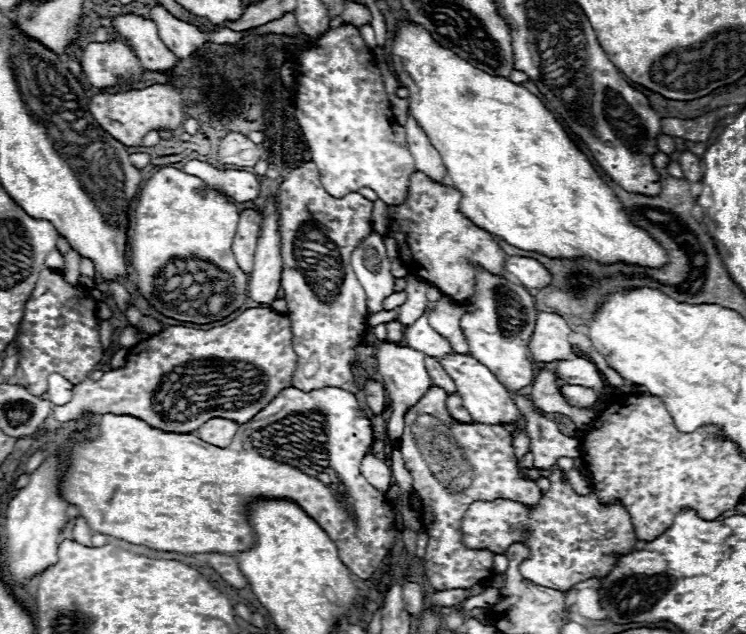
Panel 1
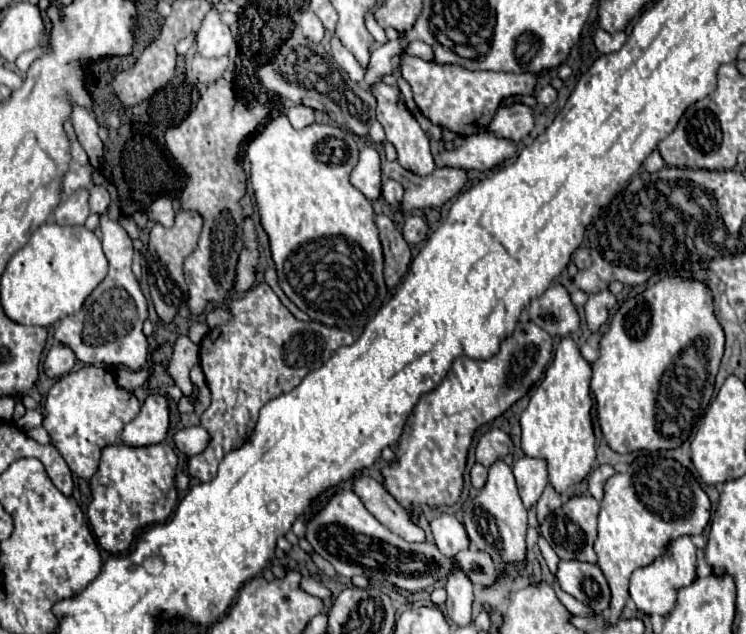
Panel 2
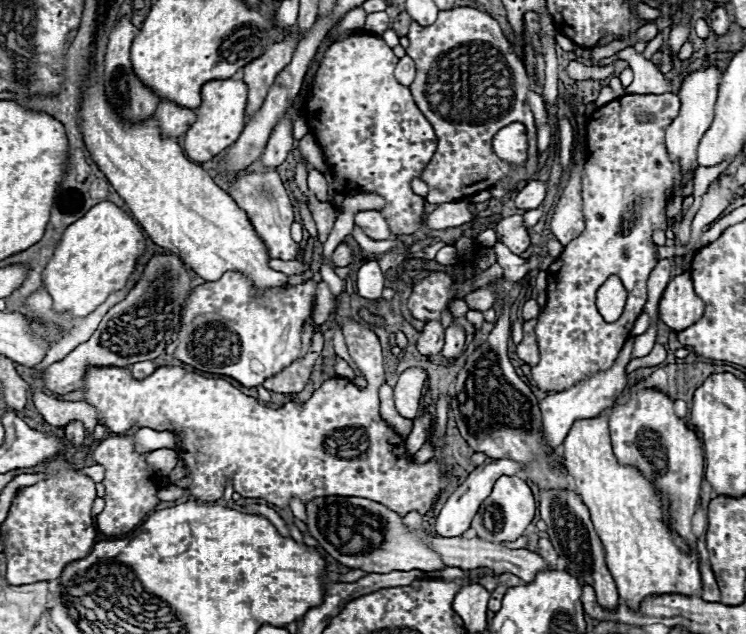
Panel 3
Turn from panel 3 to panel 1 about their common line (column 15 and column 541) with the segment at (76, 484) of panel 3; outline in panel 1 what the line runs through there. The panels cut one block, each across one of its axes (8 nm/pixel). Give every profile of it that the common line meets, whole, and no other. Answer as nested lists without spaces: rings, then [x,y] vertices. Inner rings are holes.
[[[552,470],[550,490],[532,512],[512,500],[474,502],[462,520],[462,534],[466,546],[488,548],[496,554],[504,554],[514,542],[526,544],[532,556],[520,564],[522,576],[562,592],[588,578],[606,576],[616,566],[616,552],[632,552],[638,544],[630,516],[622,506],[606,508],[594,494],[578,496],[568,482],[562,482],[558,470]]]

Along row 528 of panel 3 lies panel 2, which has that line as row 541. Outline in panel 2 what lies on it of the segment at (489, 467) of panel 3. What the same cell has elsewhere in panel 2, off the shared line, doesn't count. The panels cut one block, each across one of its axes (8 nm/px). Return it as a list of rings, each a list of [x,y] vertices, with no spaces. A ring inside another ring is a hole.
[[[438,514],[430,520],[430,530],[434,534],[436,546],[440,548],[442,554],[454,558],[456,552],[460,552],[462,548],[468,548],[468,536],[464,526],[452,516],[452,514]]]

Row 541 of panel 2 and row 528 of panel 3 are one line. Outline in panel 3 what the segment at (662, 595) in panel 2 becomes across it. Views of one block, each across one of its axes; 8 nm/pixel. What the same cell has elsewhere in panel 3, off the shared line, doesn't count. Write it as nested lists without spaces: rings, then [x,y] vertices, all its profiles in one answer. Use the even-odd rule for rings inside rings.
[[[642,388],[630,394],[624,404],[614,404],[610,412],[610,436],[614,454],[622,464],[636,466],[654,486],[668,496],[672,512],[672,528],[696,548],[692,534],[692,516],[700,498],[700,482],[704,474],[704,452],[696,432],[674,414],[674,402],[656,388]]]

